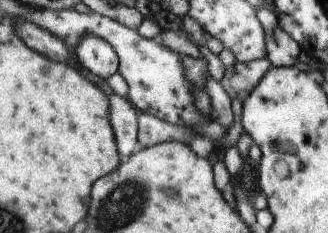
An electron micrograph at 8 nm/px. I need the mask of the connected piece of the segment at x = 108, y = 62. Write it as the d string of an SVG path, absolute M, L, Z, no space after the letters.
M89 35L78 42L74 52L83 67L106 80L121 72L118 52L107 39Z

